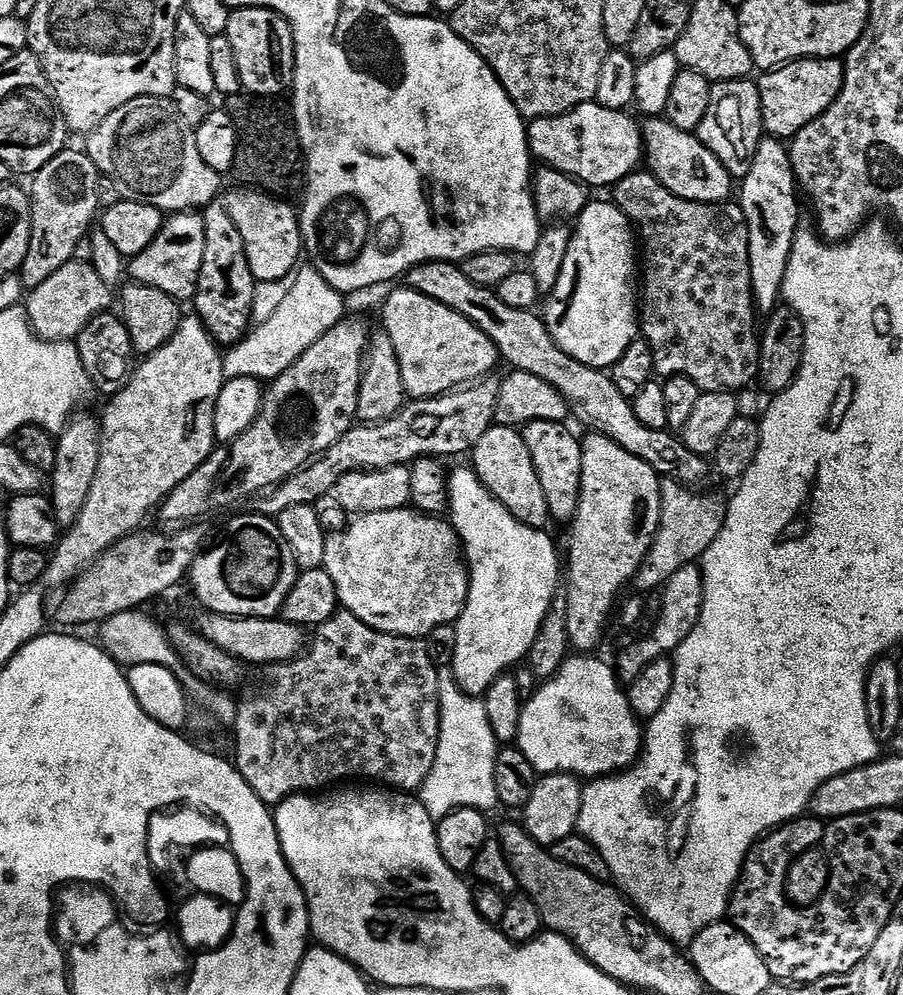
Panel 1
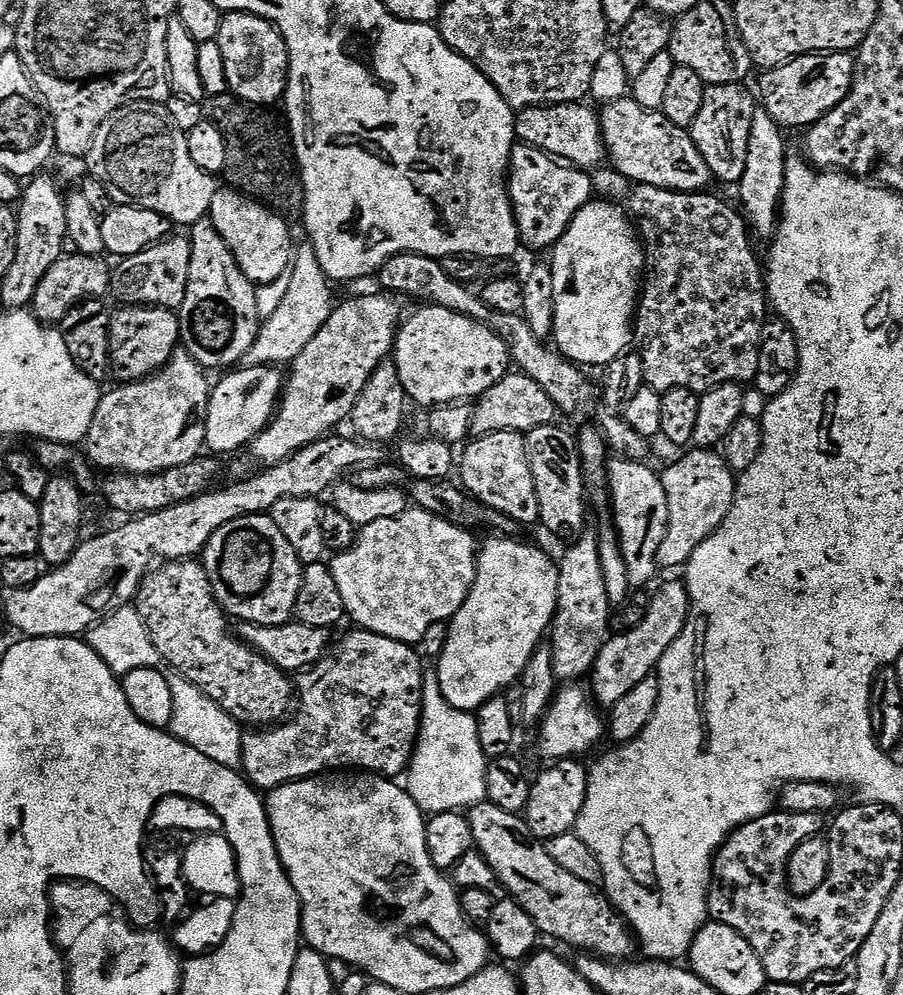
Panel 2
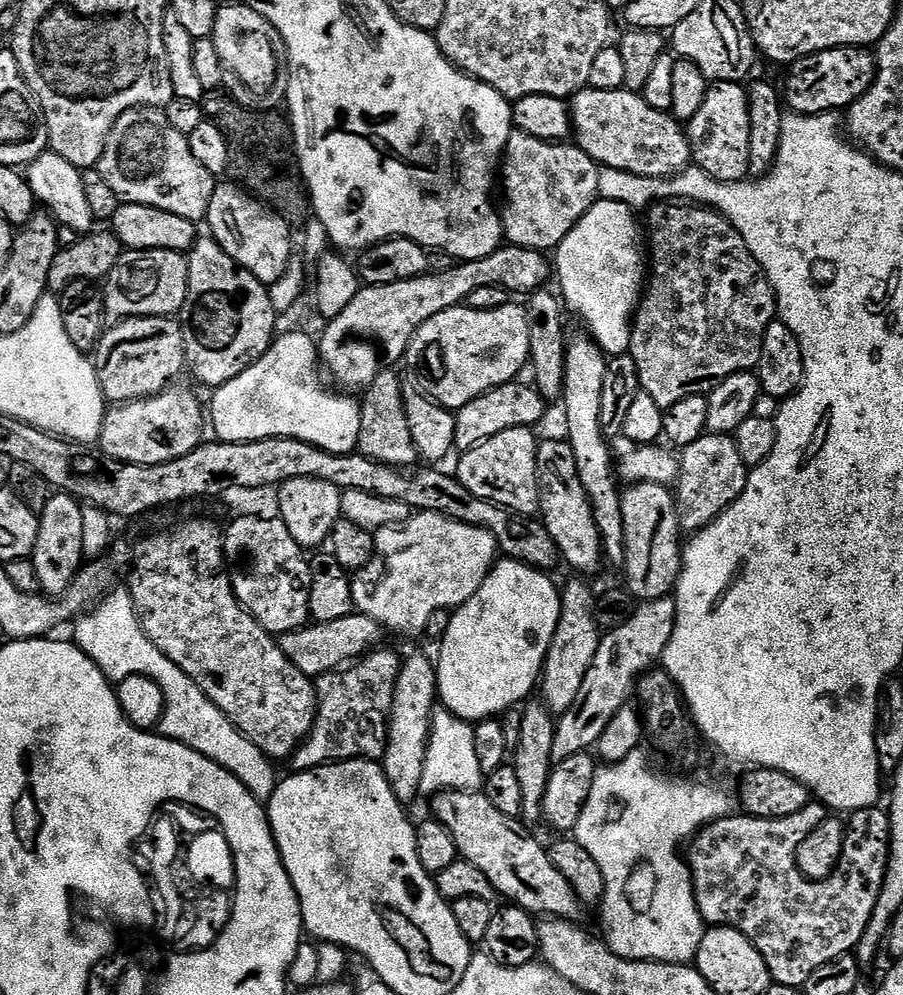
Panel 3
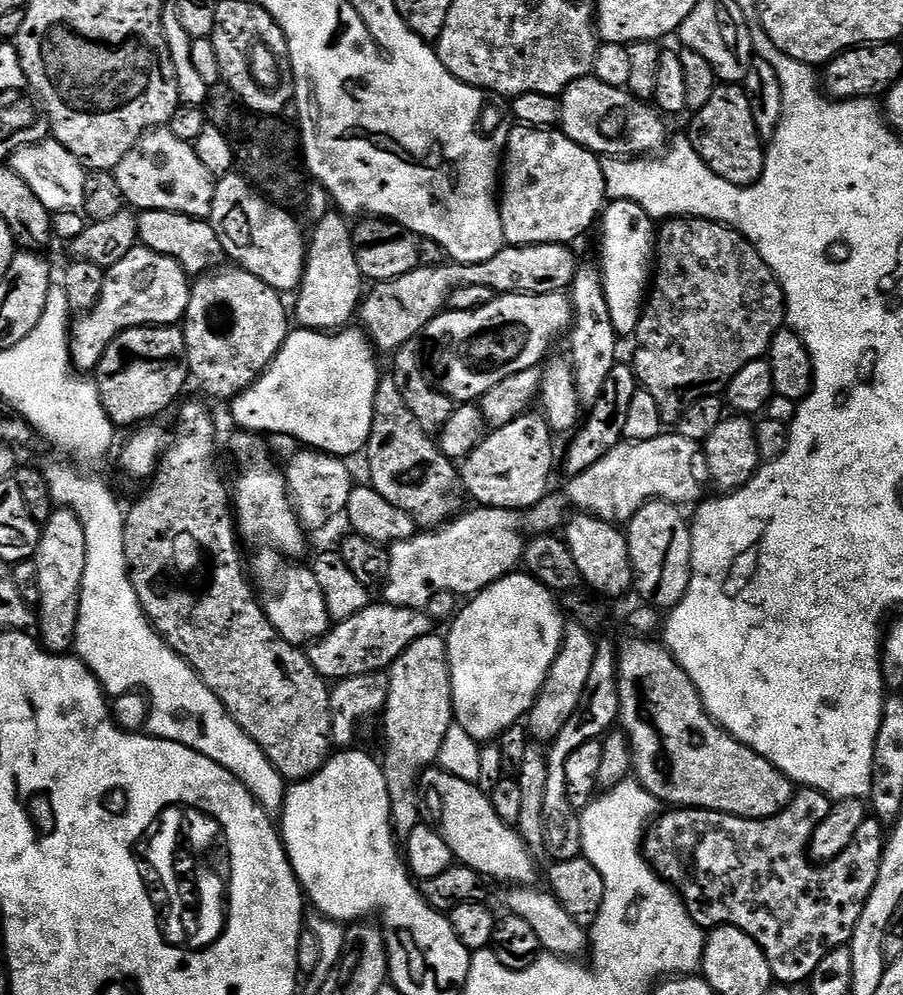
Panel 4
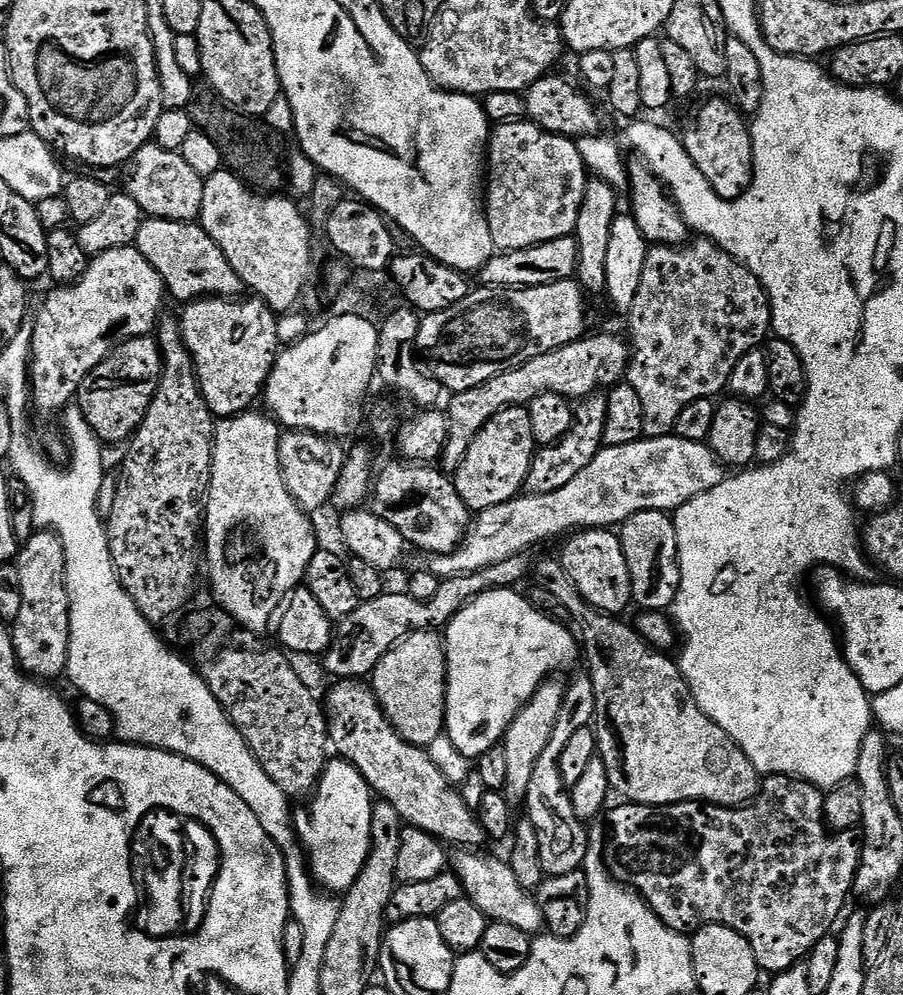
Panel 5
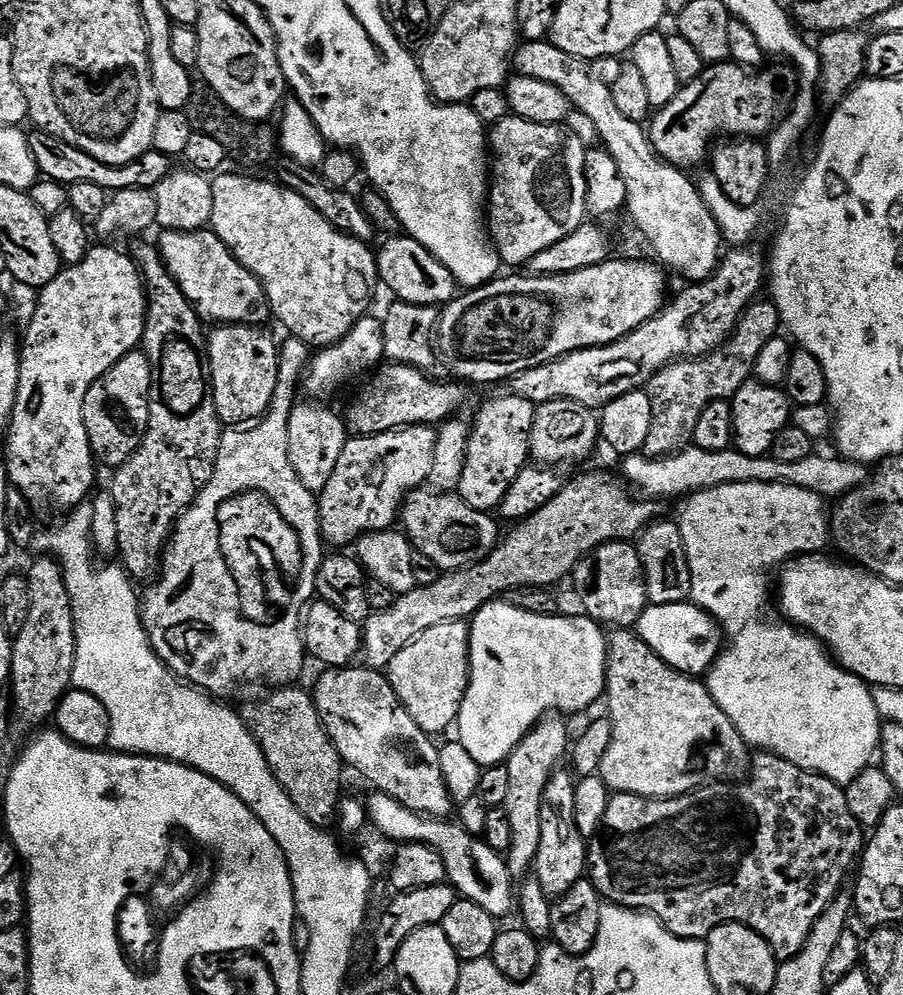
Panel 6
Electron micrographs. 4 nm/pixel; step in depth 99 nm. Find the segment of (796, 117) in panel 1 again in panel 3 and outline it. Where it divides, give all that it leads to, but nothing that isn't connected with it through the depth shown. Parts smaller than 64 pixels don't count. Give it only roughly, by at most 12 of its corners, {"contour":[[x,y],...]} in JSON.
{"contour":[[867,47],[801,56],[782,100],[793,112],[839,113],[876,77]]}

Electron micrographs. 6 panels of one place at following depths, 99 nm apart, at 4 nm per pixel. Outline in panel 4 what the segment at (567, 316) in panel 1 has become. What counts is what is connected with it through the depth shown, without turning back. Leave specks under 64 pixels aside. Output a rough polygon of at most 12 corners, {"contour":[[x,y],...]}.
{"contour":[[629,200],[598,220],[606,305],[635,337],[657,225]]}

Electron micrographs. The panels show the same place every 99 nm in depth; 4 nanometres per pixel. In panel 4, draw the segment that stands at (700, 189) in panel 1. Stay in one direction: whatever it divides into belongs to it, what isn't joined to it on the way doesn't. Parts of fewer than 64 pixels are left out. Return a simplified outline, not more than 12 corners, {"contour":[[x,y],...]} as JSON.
{"contour":[[595,75],[558,99],[564,135],[601,158],[648,158],[665,117]]}

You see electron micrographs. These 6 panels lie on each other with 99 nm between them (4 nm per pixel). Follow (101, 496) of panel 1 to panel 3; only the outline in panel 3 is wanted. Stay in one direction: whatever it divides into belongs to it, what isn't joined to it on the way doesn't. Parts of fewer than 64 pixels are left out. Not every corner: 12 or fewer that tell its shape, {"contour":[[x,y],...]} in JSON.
{"contour":[[188,388],[109,407],[98,441],[127,464],[190,454],[206,408]]}

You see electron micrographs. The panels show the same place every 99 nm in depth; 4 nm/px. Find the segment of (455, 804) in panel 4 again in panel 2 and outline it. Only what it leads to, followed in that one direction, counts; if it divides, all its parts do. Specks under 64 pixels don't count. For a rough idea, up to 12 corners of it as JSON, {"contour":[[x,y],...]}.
{"contour":[[467,809],[473,845],[545,937],[627,960],[599,887],[562,870],[523,815]]}

